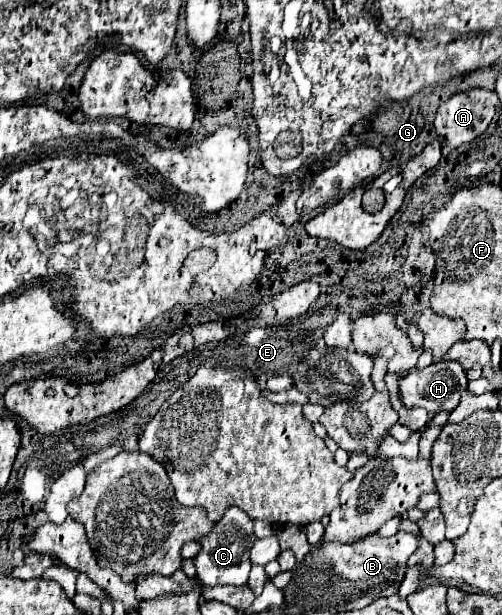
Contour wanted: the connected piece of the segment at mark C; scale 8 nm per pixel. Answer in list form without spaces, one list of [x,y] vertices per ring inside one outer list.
[[[230,508],[226,512],[224,518],[220,518],[218,524],[214,524],[214,530],[208,538],[202,538],[202,550],[198,552],[198,556],[194,558],[196,562],[196,570],[198,570],[198,578],[206,578],[206,586],[244,586],[248,582],[248,574],[250,574],[250,560],[248,560],[248,548],[254,542],[254,534],[252,534],[252,526],[254,522],[238,508]]]

